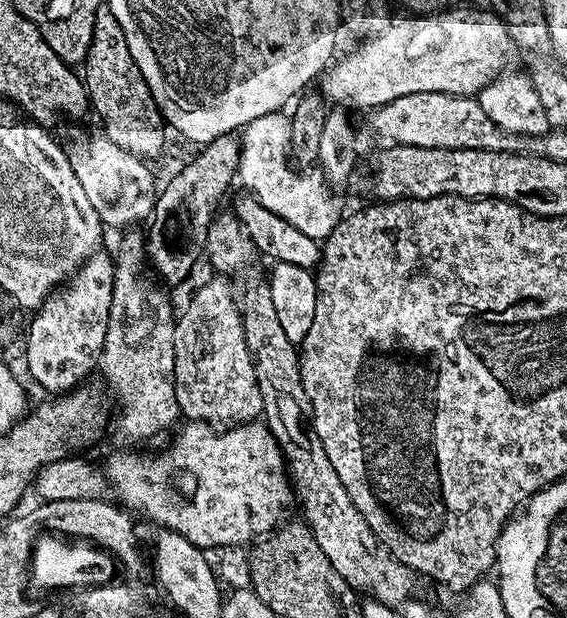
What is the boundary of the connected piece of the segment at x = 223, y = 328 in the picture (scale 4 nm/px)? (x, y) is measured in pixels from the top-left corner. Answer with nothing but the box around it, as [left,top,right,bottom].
[175,275,263,425]

